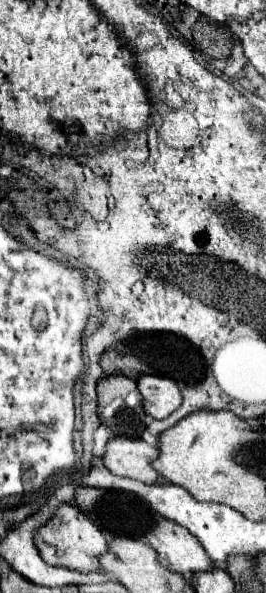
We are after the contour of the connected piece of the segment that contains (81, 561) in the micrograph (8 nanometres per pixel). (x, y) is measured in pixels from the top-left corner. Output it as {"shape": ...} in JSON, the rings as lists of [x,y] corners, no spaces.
{"shape":[[[72,504],[58,506],[54,516],[34,532],[34,544],[40,556],[44,558],[44,562],[52,566],[70,566],[72,570],[80,570],[80,572],[98,570],[100,568],[98,554],[104,554],[108,546],[102,532],[86,518],[82,510],[78,510]]]}

